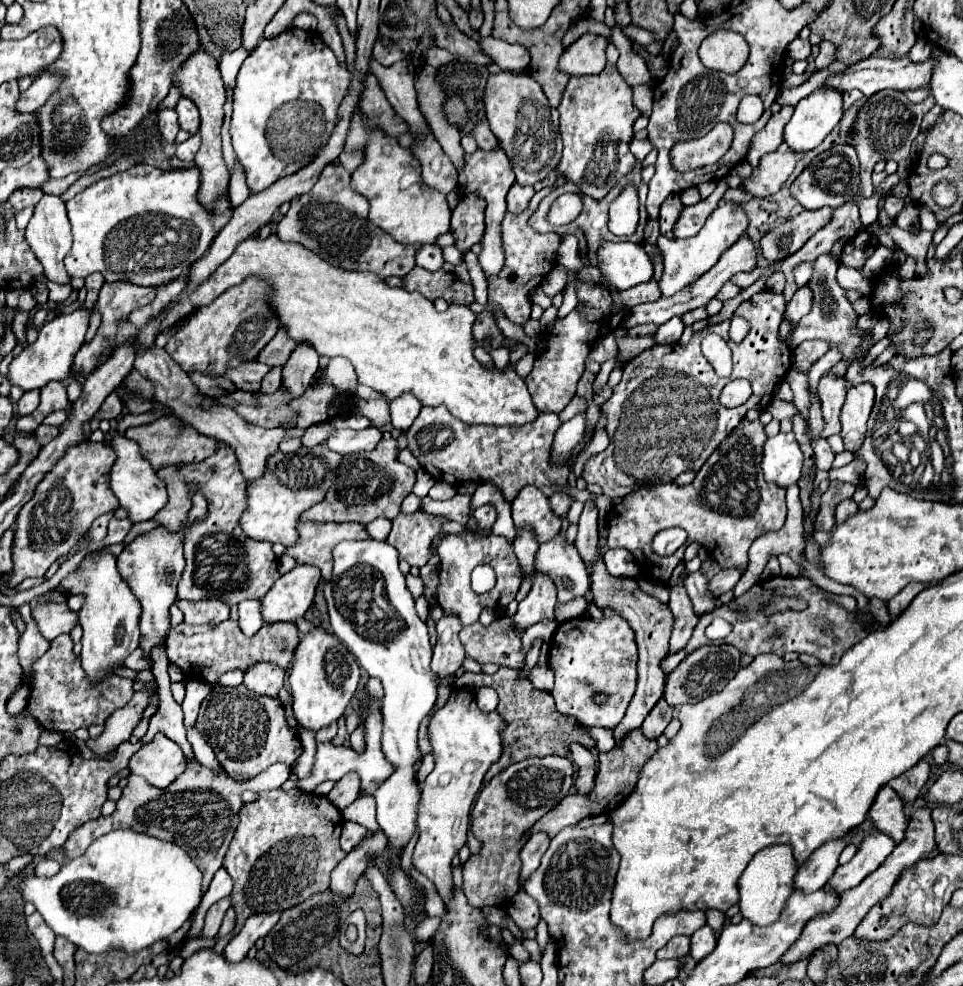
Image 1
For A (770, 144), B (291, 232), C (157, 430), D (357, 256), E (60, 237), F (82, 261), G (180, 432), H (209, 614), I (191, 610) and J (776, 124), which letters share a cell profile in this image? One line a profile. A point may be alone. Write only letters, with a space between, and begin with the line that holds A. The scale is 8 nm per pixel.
A J
B D
C G
E
F
H I

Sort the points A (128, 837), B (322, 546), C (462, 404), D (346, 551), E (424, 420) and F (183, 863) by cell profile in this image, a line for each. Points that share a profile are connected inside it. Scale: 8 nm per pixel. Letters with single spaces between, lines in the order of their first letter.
A F
B
C
D
E

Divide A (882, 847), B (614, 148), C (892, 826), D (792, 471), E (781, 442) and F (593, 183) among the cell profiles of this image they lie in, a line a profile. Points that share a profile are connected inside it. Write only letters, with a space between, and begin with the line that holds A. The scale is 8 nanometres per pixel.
A
B F
C
D E

